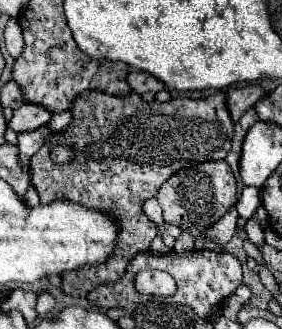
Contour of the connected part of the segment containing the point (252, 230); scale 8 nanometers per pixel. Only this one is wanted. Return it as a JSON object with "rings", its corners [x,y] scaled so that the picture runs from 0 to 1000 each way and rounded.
{"rings":[[[904,657],[876,669],[869,699],[876,699],[876,723],[883,723],[911,754],[918,754],[926,742],[940,742],[940,736],[933,736],[933,693],[926,693],[926,681],[918,681],[918,669],[911,669]]]}

